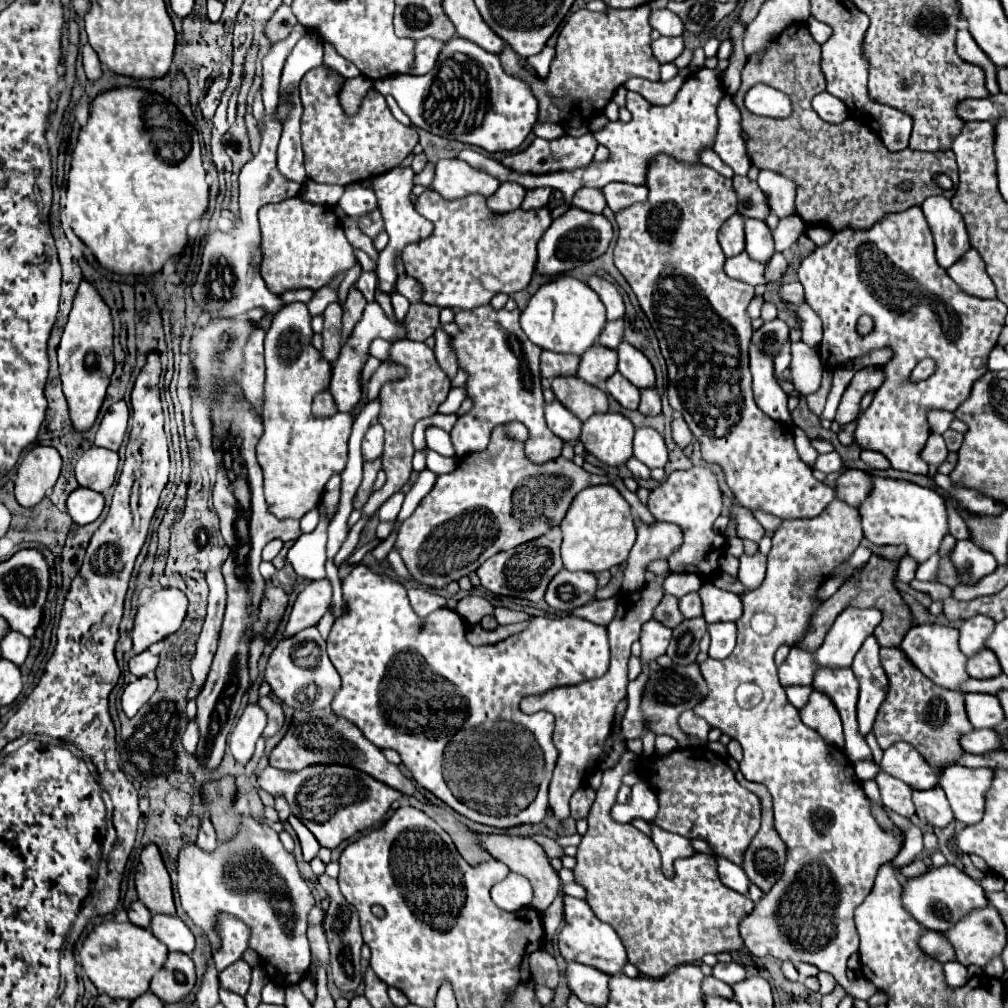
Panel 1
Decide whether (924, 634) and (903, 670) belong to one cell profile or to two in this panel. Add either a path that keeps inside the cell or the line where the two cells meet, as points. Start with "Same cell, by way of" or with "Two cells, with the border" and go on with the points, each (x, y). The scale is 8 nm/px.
Two cells, with the border (900, 647), (909, 658), (909, 661), (922, 672), (923, 677), (929, 678), (934, 684), (942, 688), (959, 691)

